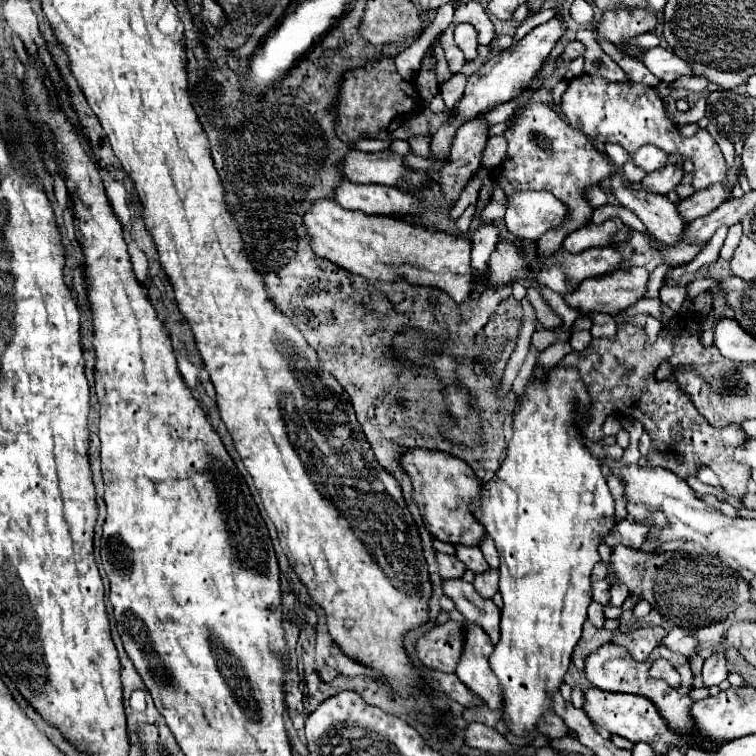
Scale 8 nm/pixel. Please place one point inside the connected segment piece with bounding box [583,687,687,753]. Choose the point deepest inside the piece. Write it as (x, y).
(631, 716)

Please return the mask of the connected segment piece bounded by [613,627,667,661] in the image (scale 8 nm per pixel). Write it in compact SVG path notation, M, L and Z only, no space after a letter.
M641 627L631 633L629 631L619 633L613 643L625 645L637 661L645 661L649 657L649 653L661 645L661 639L665 635L667 635L667 631L663 627Z

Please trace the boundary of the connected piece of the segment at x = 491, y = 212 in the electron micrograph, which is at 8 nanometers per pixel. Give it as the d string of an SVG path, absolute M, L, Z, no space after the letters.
M497 185L493 189L493 201L483 211L483 223L495 221L495 219L499 221L503 217L503 201L505 201L505 193L501 193L501 187Z

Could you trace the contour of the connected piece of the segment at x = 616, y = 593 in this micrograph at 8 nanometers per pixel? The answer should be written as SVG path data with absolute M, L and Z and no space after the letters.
M624 584L614 585L609 591L611 597L610 605L621 607L625 600L631 596L630 591Z

